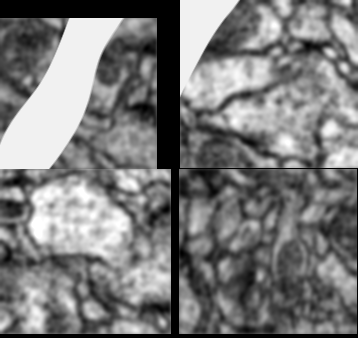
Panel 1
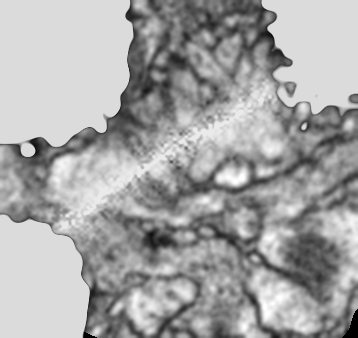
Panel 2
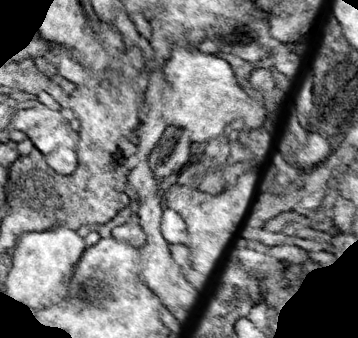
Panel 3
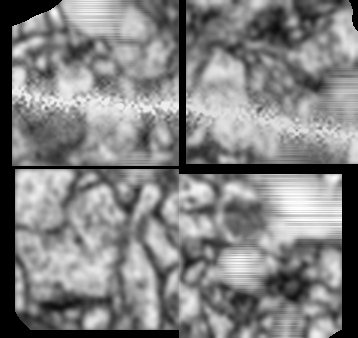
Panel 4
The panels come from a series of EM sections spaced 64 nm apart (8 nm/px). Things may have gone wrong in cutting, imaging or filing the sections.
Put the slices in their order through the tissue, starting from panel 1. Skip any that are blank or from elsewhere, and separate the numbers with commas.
1, 2, 3, 4

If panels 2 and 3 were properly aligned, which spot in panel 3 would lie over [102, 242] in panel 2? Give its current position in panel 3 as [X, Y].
[112, 97]

